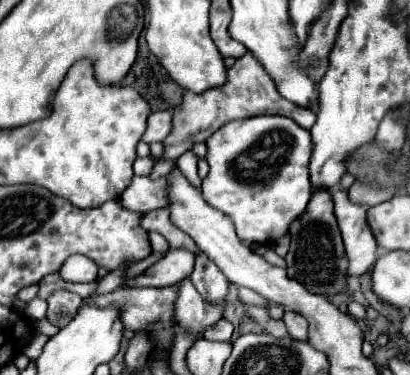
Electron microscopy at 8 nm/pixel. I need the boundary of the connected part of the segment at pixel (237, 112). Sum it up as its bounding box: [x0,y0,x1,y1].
[154,52,316,162]

